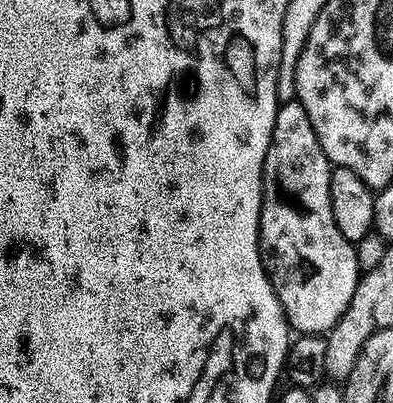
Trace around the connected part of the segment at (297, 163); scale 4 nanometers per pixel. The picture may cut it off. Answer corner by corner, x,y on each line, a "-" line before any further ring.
297,99
278,107
261,190
261,261
289,327
297,334
325,334
334,328
355,294
359,279
354,241
339,234
331,214
331,165

